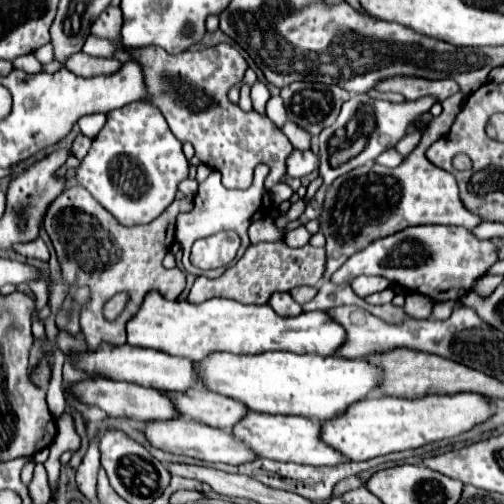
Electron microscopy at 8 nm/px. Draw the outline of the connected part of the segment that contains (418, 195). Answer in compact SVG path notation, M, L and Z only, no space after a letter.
M421 140L421 144L409 156L405 156L397 168L385 168L381 164L361 166L343 174L327 188L323 212L319 216L319 232L327 238L325 280L329 280L331 274L341 268L343 262L355 252L409 226L447 224L475 228L483 222L459 202L455 178L425 158L427 148L429 142Z

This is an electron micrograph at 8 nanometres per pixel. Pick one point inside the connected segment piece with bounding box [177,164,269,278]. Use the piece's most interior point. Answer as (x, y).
(217, 208)

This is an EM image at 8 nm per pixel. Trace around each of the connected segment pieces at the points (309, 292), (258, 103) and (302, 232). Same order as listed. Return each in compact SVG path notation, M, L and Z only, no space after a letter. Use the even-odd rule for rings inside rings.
M297 286L291 290L291 296L295 298L295 302L305 304L309 300L313 300L313 296L317 294L317 286Z
M255 82L253 86L251 86L251 100L253 100L253 108L255 110L259 110L261 114L265 112L265 102L269 100L269 90L267 90L267 86L263 84L263 82Z
M299 226L299 228L295 228L295 230L285 232L285 244L291 246L291 248L301 248L301 246L305 246L305 244L309 242L309 238L311 238L311 234L305 230L305 226Z

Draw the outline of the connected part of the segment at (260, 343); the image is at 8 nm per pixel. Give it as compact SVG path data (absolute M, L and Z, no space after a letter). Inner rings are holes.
M151 290L145 294L145 300L137 314L127 322L127 342L131 346L143 346L153 350L163 350L171 356L185 356L193 362L199 362L209 352L231 352L231 354L261 354L267 350L289 350L295 354L321 354L331 356L345 340L345 330L331 322L331 318L325 312L301 312L299 316L285 318L275 314L267 304L263 306L245 306L235 300L223 300L223 298L211 298L201 304L191 304L189 300L167 300L157 290Z

